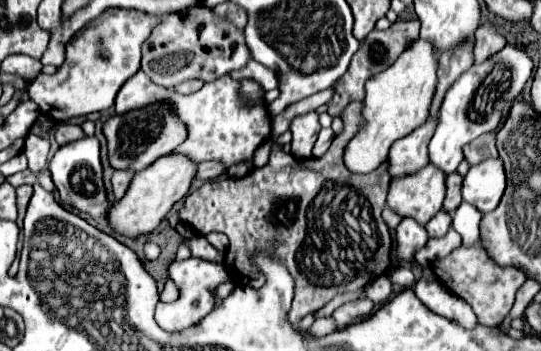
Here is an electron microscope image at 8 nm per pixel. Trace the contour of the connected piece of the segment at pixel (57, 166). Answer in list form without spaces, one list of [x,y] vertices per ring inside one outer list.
[[[83,137],[69,145],[59,147],[55,157],[49,161],[49,171],[53,175],[53,183],[57,187],[59,199],[75,207],[77,211],[89,213],[95,221],[107,221],[107,213],[111,209],[107,201],[107,191],[103,185],[103,165],[99,159],[99,141],[97,137]]]

